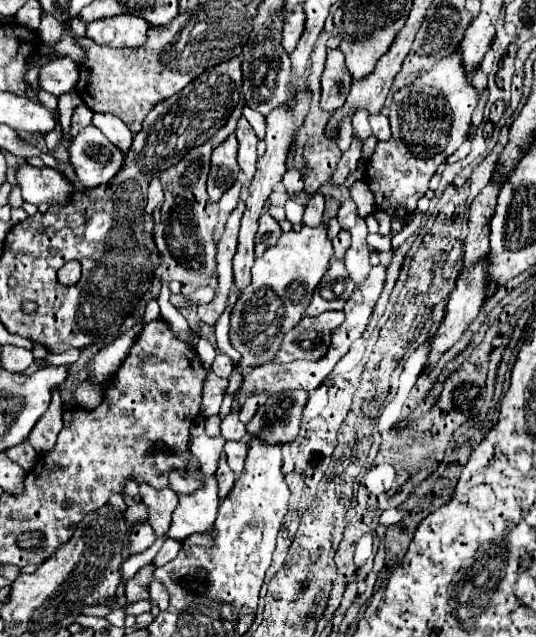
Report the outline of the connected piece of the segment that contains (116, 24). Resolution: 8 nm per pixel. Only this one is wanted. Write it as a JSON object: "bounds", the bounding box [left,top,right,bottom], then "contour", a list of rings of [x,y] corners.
{"bounds":[86,16,150,48],"contour":[[[112,16],[110,20],[96,20],[94,24],[86,26],[88,38],[92,38],[96,44],[112,46],[112,48],[140,48],[146,42],[150,24],[144,18],[138,16]]]}

